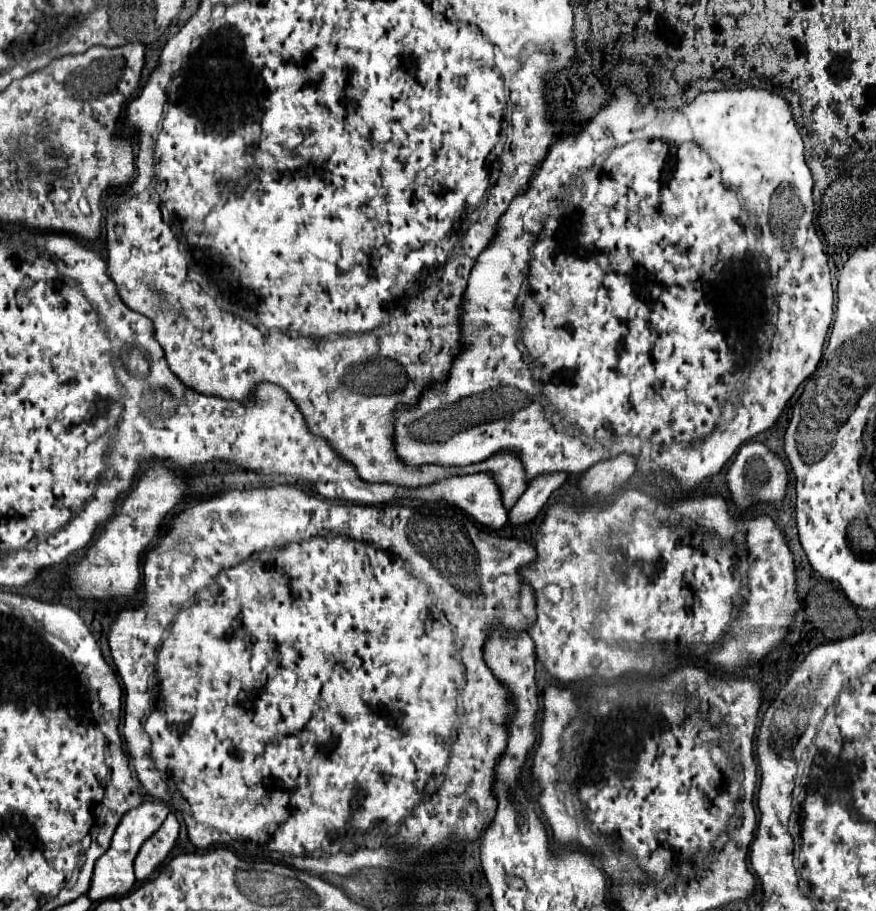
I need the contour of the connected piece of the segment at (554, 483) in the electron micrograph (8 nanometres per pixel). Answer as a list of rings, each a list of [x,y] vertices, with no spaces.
[[[545,474],[545,478],[533,478],[533,482],[529,482],[527,490],[517,500],[517,504],[509,510],[509,520],[513,524],[523,524],[533,520],[539,514],[539,510],[547,504],[549,496],[557,488],[561,488],[565,478],[567,474]]]

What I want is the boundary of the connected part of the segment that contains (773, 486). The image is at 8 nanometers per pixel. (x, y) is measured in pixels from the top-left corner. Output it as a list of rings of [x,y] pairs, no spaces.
[[[763,442],[743,444],[741,450],[737,452],[731,468],[727,470],[729,490],[733,494],[733,500],[735,500],[737,508],[741,508],[743,512],[757,510],[763,502],[781,500],[785,496],[787,482],[789,482],[789,474],[787,474],[785,462],[775,452],[771,452]]]

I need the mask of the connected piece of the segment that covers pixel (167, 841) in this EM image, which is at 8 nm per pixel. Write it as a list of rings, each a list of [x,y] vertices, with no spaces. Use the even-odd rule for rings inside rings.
[[[169,814],[167,820],[161,824],[161,828],[141,846],[135,858],[137,880],[147,880],[151,876],[151,872],[167,858],[177,836],[179,836],[179,822],[173,814]]]

